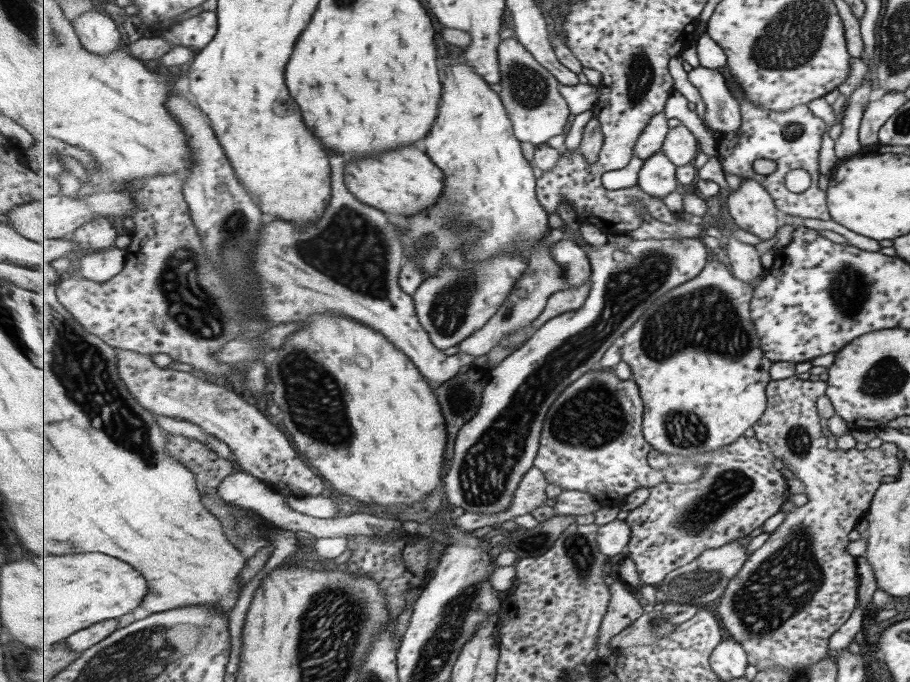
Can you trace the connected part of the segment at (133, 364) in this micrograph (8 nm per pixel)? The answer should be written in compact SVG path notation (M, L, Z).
M123 349L117 358L120 377L127 390L145 408L155 415L188 419L206 433L220 438L231 447L241 471L260 478L286 496L319 496L325 490L325 480L307 466L298 450L293 448L287 434L283 434L269 418L265 418L266 414L261 414L262 410L257 410L235 392L227 390L225 386L205 382L195 377L193 371L159 368L151 355Z

